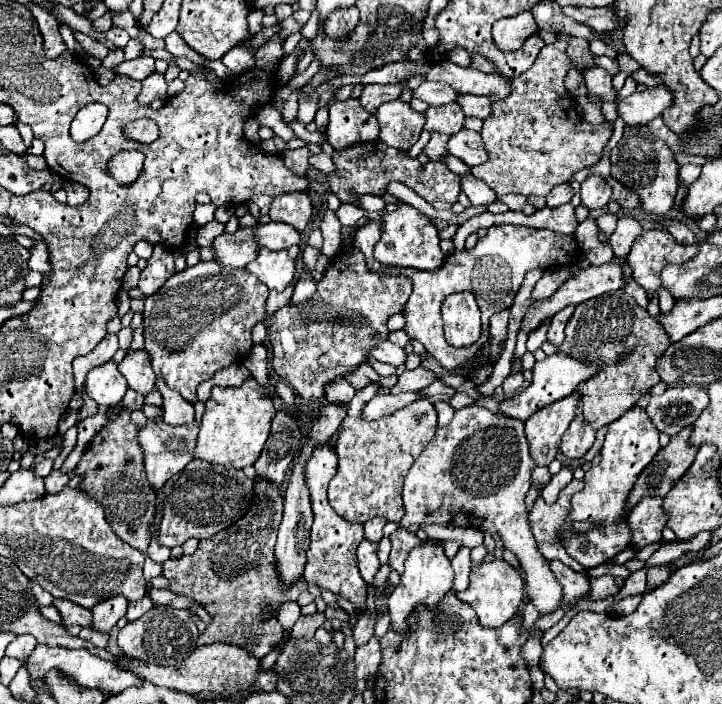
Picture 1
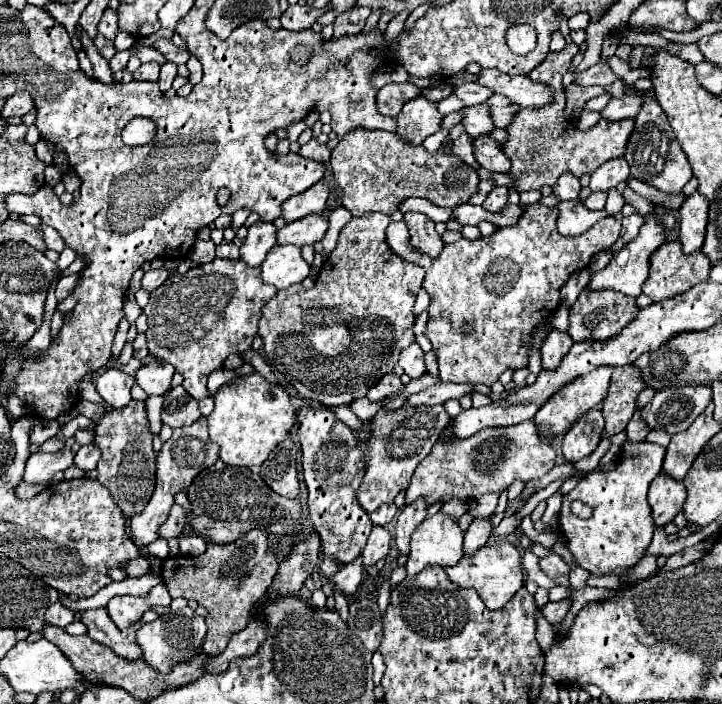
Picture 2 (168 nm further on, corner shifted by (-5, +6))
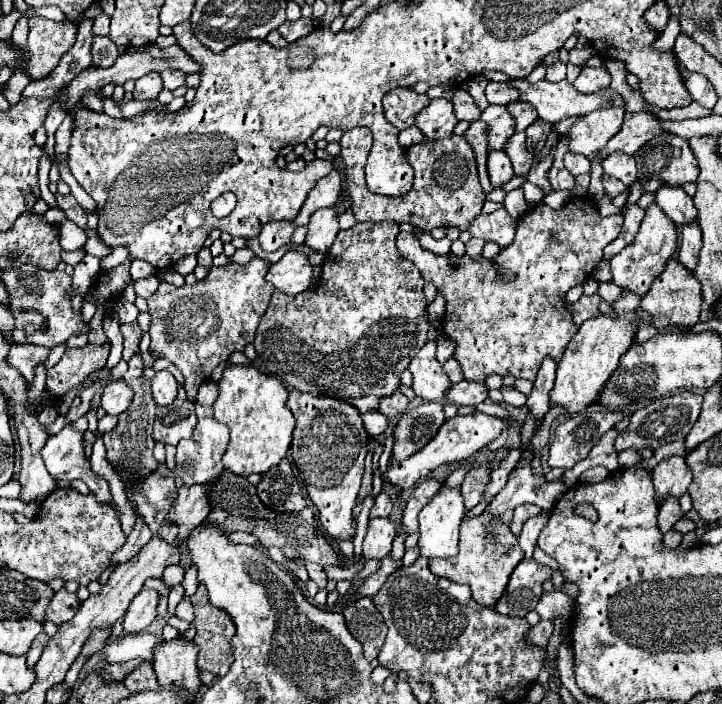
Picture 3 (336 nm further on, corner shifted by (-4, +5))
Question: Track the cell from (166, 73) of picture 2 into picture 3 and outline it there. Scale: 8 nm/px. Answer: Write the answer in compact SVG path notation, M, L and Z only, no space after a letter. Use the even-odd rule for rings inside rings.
M165 70L165 72L161 72L161 78L163 78L163 86L173 92L175 88L185 86L187 74L185 72L179 72L179 70Z

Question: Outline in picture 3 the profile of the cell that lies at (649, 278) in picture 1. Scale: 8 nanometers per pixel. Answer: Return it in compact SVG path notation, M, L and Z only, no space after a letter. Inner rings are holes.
M671 258L663 270L663 274L653 282L651 290L645 294L641 308L655 320L653 326L657 330L665 330L667 326L679 326L683 332L691 330L699 322L701 310L701 284L695 274L689 272L677 258Z

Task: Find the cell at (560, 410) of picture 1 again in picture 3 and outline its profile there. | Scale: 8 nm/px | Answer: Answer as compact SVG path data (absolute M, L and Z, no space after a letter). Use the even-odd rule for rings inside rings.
M621 290L619 300L611 304L617 318L597 316L593 320L583 322L575 338L569 342L561 364L557 366L557 380L551 390L551 404L559 404L569 414L577 414L597 400L601 388L605 386L609 376L615 372L621 354L625 354L625 350L629 350L629 346L635 342L635 336L637 336L635 320L637 320L637 308L641 304L641 298L643 296L639 294Z

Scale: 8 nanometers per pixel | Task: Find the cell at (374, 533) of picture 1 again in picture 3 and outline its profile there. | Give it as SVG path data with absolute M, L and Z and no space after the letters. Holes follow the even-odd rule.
M381 492L381 494L375 498L369 516L371 516L371 518L385 518L385 516L391 514L391 508L393 508L393 504L391 504L389 496L387 496L385 492Z

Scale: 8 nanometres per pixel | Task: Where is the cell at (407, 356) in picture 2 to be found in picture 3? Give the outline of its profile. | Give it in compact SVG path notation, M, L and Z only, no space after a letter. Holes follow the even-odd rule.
M431 340L409 364L409 372L413 374L413 390L427 402L441 402L451 386L449 376L435 358L435 350L437 342Z

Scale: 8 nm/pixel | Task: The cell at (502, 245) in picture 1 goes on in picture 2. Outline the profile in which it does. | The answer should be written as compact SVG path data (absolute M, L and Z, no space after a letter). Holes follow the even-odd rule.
M540 203L522 205L522 215L518 217L516 225L500 227L490 237L480 237L476 241L460 239L452 245L444 245L444 251L438 259L430 259L426 255L420 255L418 251L410 249L408 245L408 227L404 221L392 221L386 229L386 243L390 245L392 253L402 257L404 261L418 263L424 271L424 289L430 295L430 307L428 307L428 323L426 323L426 337L432 343L432 351L438 357L440 367L440 379L450 383L484 383L492 385L508 367L520 369L528 365L528 347L532 343L530 333L534 327L548 317L558 307L558 289L568 281L568 277L574 271L580 271L588 267L594 253L610 249L616 239L620 237L620 221L614 217L606 217L592 225L586 233L564 237L556 229L556 217L558 209L544 207ZM462 323L474 323L474 331L470 335L460 333Z

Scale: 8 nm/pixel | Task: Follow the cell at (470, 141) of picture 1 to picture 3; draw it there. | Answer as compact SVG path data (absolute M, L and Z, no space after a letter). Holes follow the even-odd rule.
M491 150L489 160L487 160L487 168L489 168L489 178L491 178L493 188L501 188L505 182L509 182L515 176L511 160L507 158L505 152Z

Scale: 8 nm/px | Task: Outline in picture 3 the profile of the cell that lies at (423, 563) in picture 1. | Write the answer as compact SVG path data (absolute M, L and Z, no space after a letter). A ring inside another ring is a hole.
M441 486L441 492L419 514L419 548L423 558L451 558L457 554L459 524L465 516L465 504L459 486Z

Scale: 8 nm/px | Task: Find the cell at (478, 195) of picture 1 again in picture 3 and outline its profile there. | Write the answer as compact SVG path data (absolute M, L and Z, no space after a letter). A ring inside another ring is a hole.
M501 208L501 210L495 210L493 214L477 216L471 222L469 232L475 238L481 238L485 242L495 242L495 244L499 244L499 248L505 248L513 242L515 220L507 214L505 208Z

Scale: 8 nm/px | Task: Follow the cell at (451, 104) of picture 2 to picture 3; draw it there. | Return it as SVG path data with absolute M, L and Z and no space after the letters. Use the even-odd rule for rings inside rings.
M455 90L455 96L453 96L453 106L455 106L455 116L459 120L467 120L467 122L475 122L479 120L481 116L481 110L477 108L475 100L471 98L469 92L463 92L463 90Z

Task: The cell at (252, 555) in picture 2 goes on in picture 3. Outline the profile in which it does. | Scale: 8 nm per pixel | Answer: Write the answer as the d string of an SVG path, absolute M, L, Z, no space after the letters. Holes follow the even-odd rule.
M203 584L197 588L191 604L195 610L195 644L199 646L197 666L199 670L213 672L215 676L225 676L233 662L231 638L235 634L235 626L223 610L209 606L207 590Z

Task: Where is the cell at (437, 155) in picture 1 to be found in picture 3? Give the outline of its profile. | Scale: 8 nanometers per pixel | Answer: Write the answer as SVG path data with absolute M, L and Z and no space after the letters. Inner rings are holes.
M471 122L471 128L467 130L465 134L465 140L473 146L473 152L475 152L475 158L477 158L477 170L479 170L479 182L481 182L481 188L485 194L489 194L493 190L491 182L489 182L489 174L487 174L487 152L489 152L489 146L487 146L487 126L485 122Z

